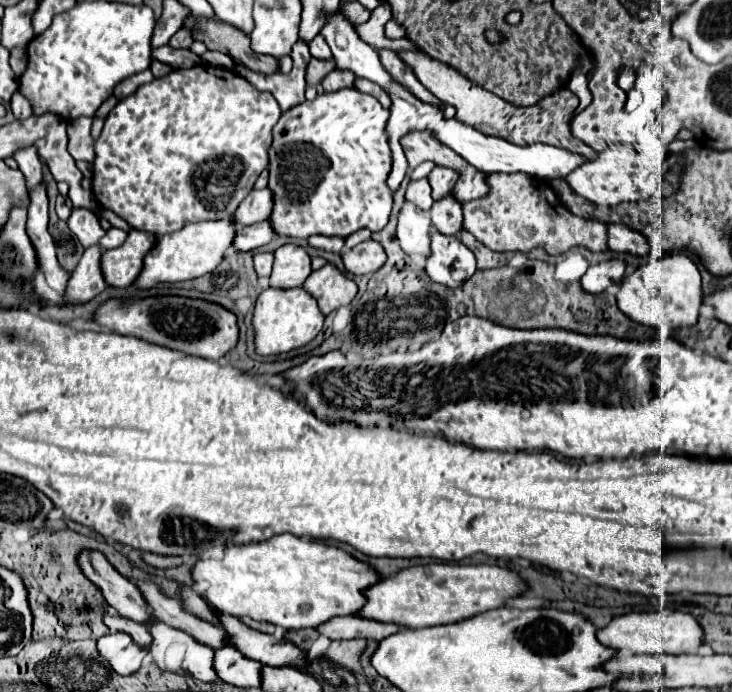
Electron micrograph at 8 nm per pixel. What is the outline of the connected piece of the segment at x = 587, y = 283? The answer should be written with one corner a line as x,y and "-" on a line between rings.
612,258
592,264
582,276
582,288
590,294
598,294
606,290
610,284
618,284
624,278
624,272
626,272
626,262
622,258

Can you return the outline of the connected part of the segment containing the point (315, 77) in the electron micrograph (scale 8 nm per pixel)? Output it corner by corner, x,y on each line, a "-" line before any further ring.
312,58
308,62
308,68
306,68
306,82
318,84
334,68
336,68
336,62
332,58
328,58
328,60
316,60
316,58

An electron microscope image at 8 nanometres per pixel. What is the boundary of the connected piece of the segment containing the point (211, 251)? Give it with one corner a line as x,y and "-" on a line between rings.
232,216
228,220
204,220
200,224
186,224
180,232
160,236
156,246
146,254
144,268
142,268
136,284
140,288
152,288
158,282
180,282
180,280
190,280
190,278
204,276
204,274
208,274
208,272
212,272
212,270
216,270
220,266
220,262
224,260
224,254
232,246
234,238
236,238
236,222
232,220

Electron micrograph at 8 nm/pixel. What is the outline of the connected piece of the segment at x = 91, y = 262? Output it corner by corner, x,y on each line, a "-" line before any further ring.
94,244
92,248
88,248
84,252
80,264
76,266
76,270
70,276
64,302
70,302
70,304
88,302
106,288
104,274
102,274
102,268
100,268
102,252
104,250
98,244

